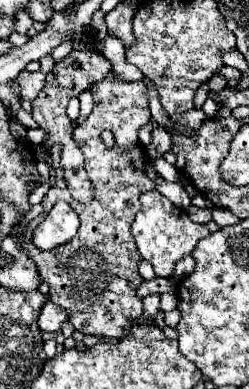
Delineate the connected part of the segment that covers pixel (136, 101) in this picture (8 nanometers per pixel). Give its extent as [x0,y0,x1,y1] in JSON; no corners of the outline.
[22,72,154,338]

